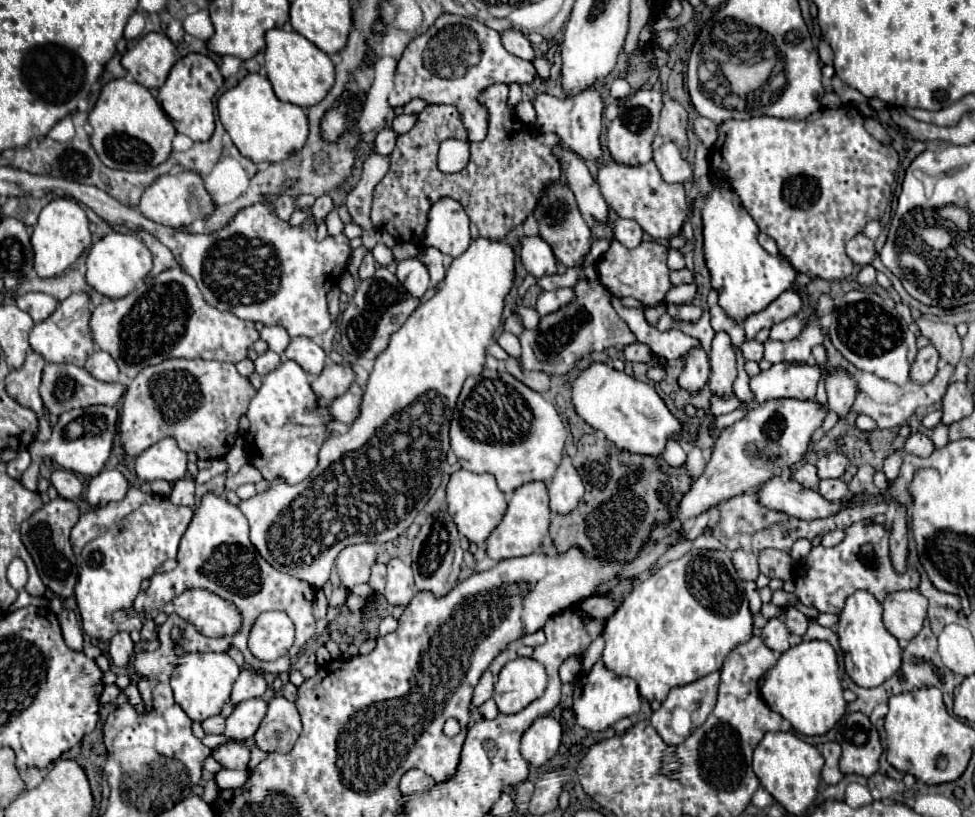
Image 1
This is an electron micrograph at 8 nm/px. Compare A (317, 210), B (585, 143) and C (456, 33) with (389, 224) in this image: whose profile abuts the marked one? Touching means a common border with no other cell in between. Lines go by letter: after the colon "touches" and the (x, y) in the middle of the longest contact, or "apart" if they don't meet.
A: apart
B: touches (552, 132)
C: touches (487, 109)

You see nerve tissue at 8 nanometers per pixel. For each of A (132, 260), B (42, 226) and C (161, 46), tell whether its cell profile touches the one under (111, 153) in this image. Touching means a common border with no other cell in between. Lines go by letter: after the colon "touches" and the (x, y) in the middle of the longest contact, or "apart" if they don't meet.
A: apart
B: apart
C: touches (142, 84)

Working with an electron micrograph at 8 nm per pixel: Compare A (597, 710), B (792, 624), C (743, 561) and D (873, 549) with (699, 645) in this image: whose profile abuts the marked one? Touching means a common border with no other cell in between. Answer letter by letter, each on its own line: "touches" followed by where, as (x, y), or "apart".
A: touches (623, 675)
B: apart
C: touches (735, 568)
D: apart

